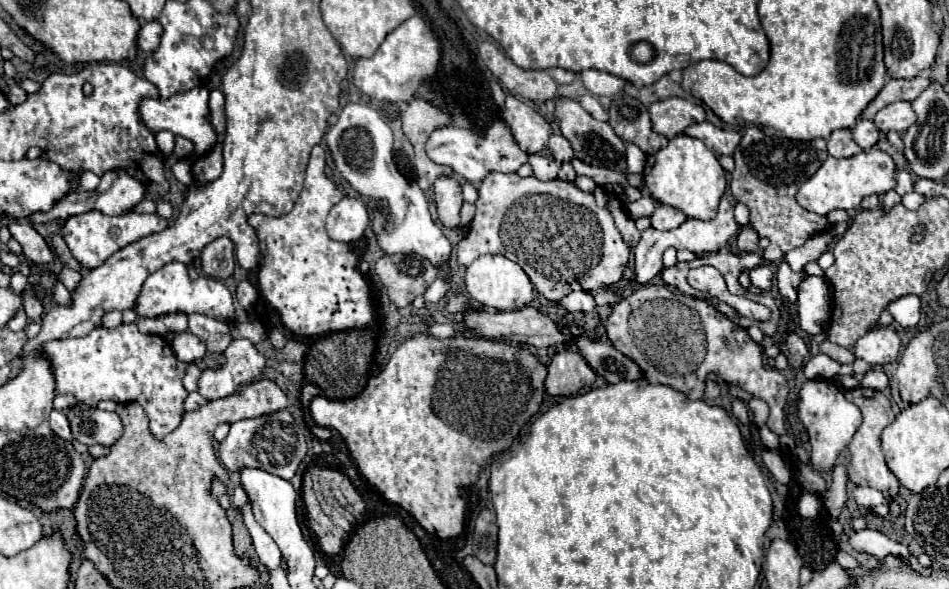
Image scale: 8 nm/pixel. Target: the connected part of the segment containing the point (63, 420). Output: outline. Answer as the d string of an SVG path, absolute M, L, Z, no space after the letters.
M53 410L53 412L51 412L51 418L49 418L49 424L51 424L51 428L53 428L53 432L55 432L57 436L61 436L63 440L71 440L69 420L67 420L67 416L65 416L63 412Z

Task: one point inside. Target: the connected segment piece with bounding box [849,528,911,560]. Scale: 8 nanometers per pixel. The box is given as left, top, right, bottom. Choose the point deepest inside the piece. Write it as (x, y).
(871, 542)

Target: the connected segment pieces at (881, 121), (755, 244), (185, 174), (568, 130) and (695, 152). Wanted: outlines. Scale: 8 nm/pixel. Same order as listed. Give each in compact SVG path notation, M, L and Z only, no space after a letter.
M911 102L889 104L883 110L879 110L875 116L875 124L881 132L887 132L887 130L905 132L915 122L917 122L917 114L915 114Z
M743 226L737 236L739 252L759 252L759 236L751 226Z
M177 160L175 164L171 164L171 174L177 182L181 182L185 186L191 186L191 182L193 182L189 160Z
M557 98L557 102L555 102L555 118L559 120L561 134L569 140L569 144L571 144L571 148L575 152L575 158L579 158L579 160L583 160L585 164L591 164L591 166L605 166L605 168L625 172L625 144L611 130L611 126L607 122L595 120L573 98Z
M677 134L665 148L647 158L643 180L651 198L659 200L661 204L679 208L685 212L685 216L697 220L715 218L719 200L727 186L725 170L721 168L717 156L701 140L687 134Z

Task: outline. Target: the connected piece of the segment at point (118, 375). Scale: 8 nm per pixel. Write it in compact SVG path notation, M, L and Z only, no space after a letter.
M119 324L117 328L95 328L83 338L63 338L47 342L43 354L51 360L57 394L73 394L77 408L97 406L101 400L113 400L117 404L137 402L143 406L153 436L163 438L173 432L183 420L183 402L187 390L183 388L183 376L187 362L181 362L169 342L163 336L141 334L137 324Z

